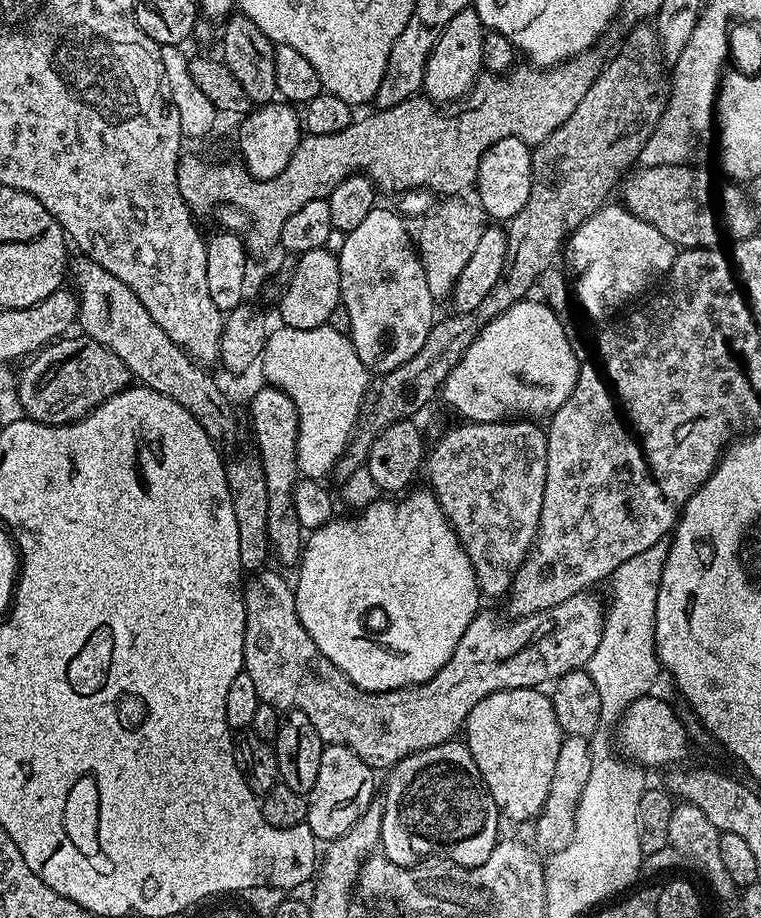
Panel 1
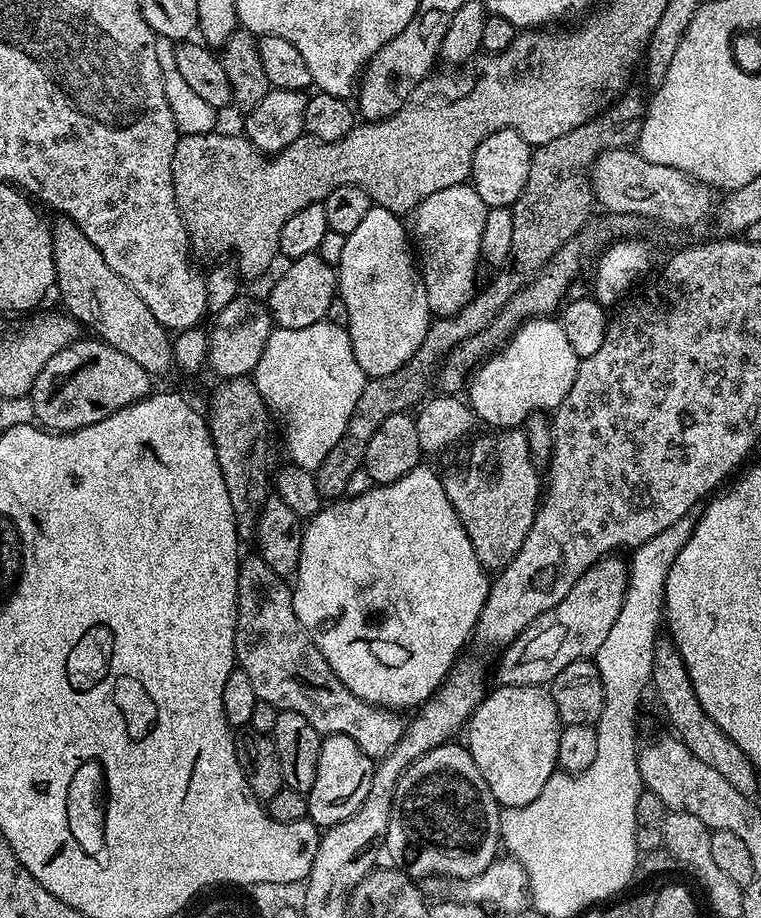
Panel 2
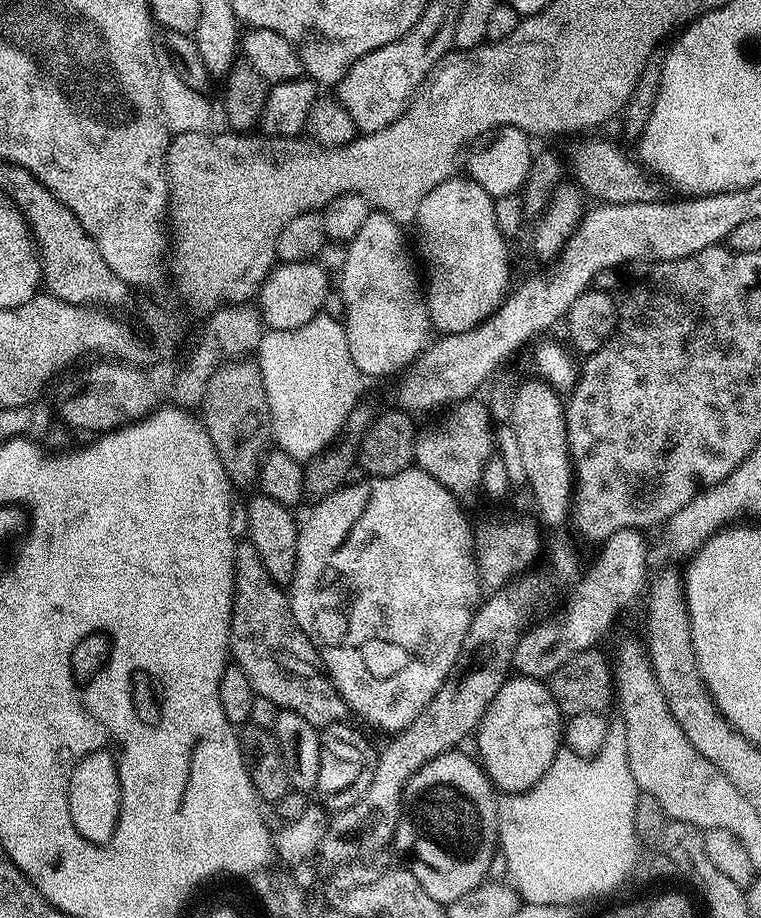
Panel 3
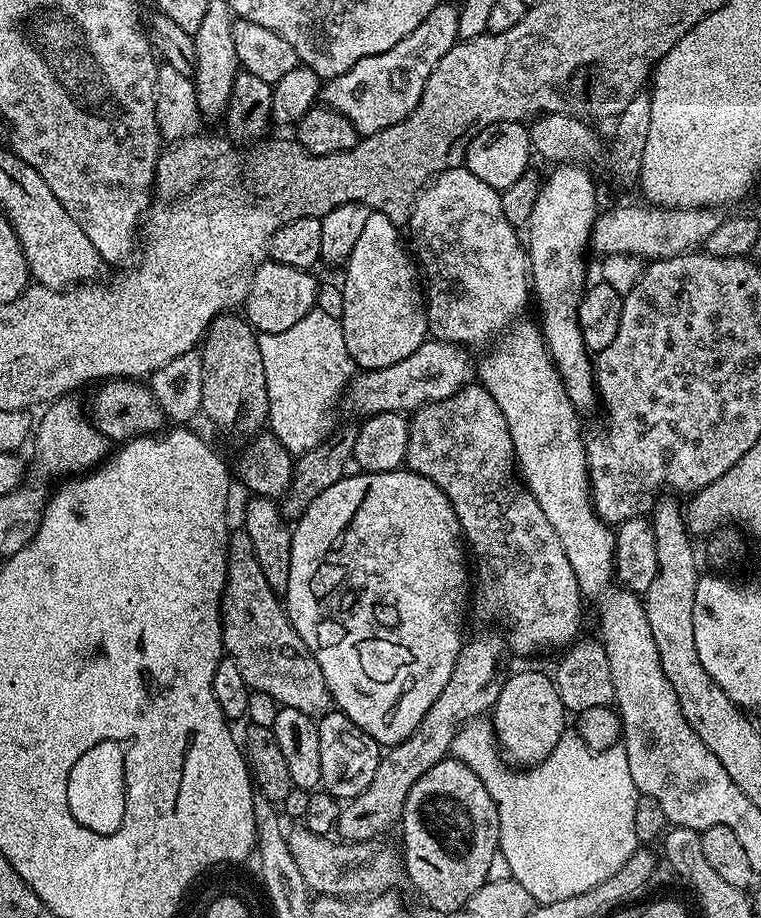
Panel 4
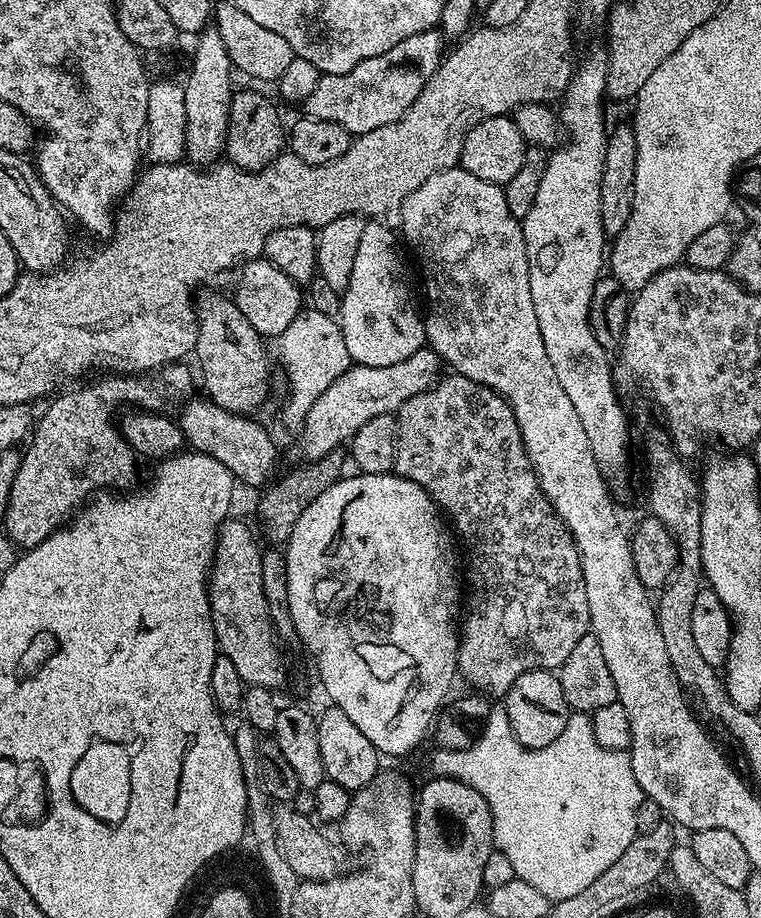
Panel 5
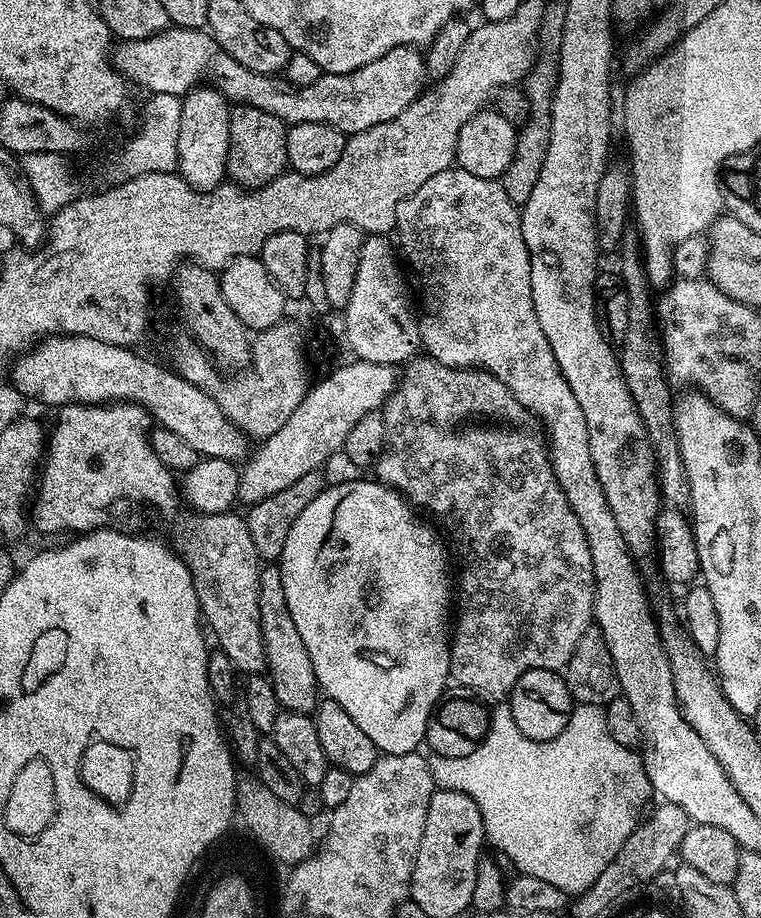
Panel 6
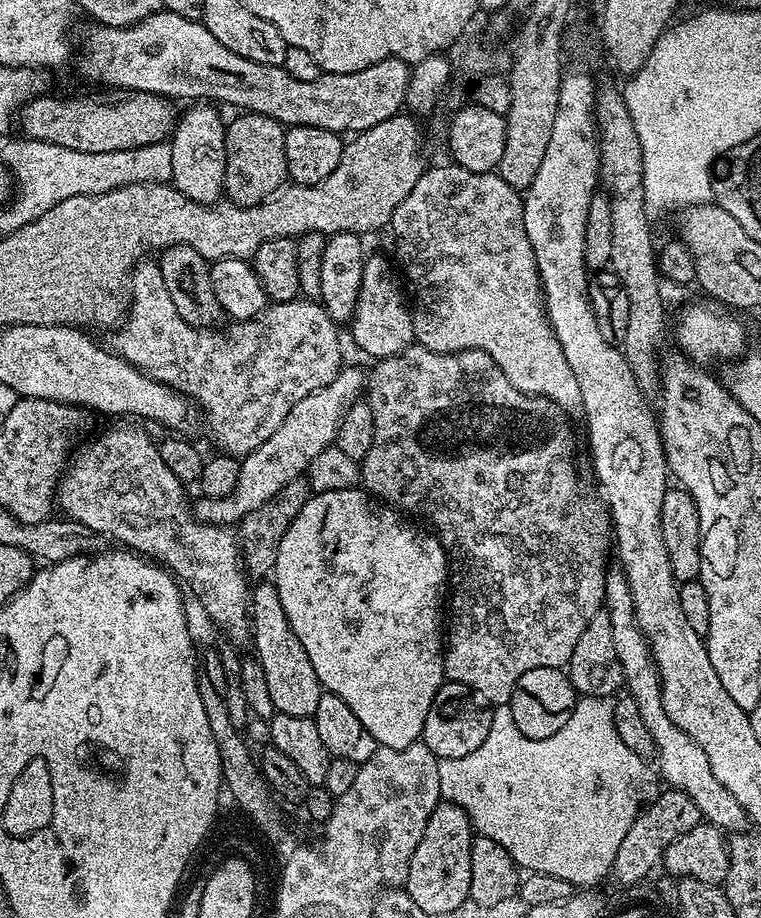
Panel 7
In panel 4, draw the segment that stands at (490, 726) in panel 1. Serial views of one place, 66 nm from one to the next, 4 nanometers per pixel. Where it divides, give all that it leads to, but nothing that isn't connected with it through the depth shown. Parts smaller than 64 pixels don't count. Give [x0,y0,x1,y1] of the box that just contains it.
[494,672,566,765]

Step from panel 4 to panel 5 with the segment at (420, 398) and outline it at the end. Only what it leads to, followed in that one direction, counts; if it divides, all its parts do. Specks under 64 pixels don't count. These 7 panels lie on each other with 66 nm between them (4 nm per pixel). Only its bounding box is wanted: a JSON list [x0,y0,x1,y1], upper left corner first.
[298,346,442,462]

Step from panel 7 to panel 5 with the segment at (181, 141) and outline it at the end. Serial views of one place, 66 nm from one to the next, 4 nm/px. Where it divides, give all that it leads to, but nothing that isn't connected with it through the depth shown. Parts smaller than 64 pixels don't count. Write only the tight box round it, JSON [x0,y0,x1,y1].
[183,26,234,166]

